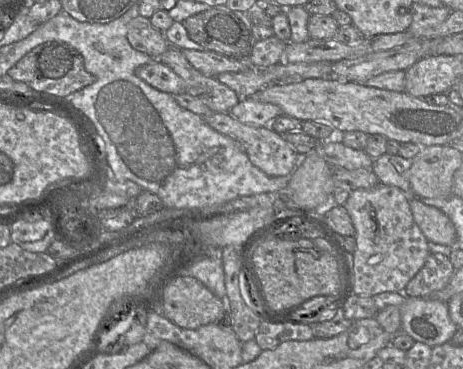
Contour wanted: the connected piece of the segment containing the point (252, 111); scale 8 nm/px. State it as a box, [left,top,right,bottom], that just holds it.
[229,97,282,126]

